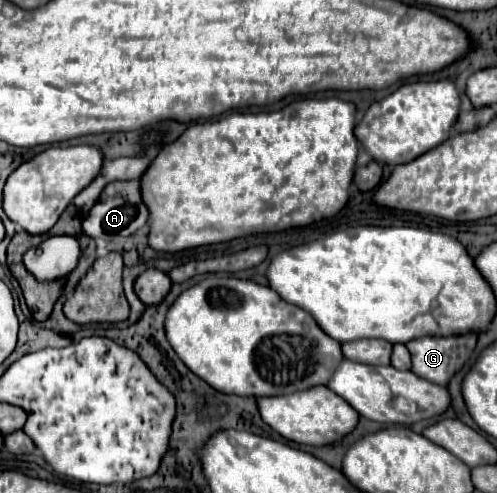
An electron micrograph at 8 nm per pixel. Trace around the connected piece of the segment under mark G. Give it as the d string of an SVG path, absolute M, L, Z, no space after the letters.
M476 335L456 337L422 337L408 345L412 355L412 371L436 385L448 385L452 375L464 367L476 347Z

